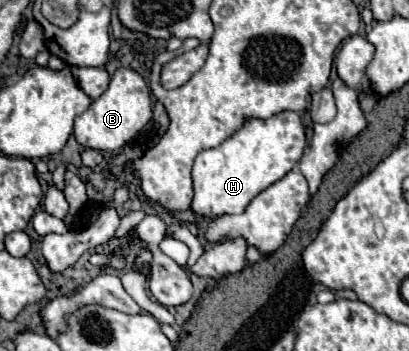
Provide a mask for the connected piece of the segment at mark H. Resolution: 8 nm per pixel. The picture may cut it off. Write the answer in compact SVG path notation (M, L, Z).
M284 110L272 118L248 118L220 146L202 150L192 168L194 200L192 210L216 218L222 214L242 214L250 200L270 184L286 176L302 158L306 146L304 124L292 110Z

